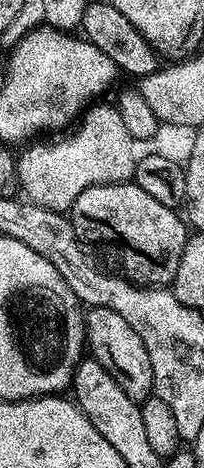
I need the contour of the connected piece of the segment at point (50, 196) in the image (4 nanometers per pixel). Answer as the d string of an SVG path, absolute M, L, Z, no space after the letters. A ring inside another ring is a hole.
M104 100L89 105L75 123L76 130L69 129L65 138L56 138L53 142L33 141L28 144L33 146L19 151L16 177L27 201L42 208L68 212L71 211L74 200L78 200L78 196L82 196L86 188L135 179L138 161L137 139L130 136L130 131L126 129L115 105L108 103L107 106L102 101Z

